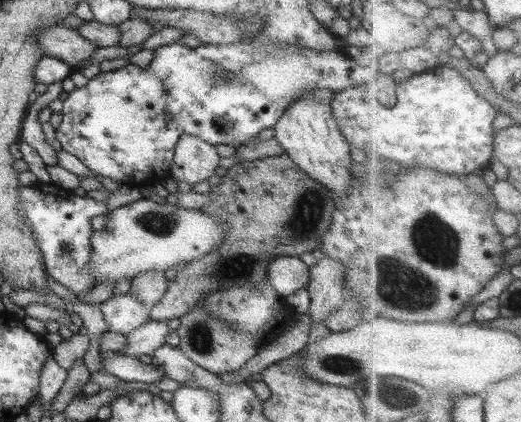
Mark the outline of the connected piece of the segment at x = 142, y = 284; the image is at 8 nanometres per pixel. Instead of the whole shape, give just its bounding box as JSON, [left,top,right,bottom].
[129,270,169,307]

